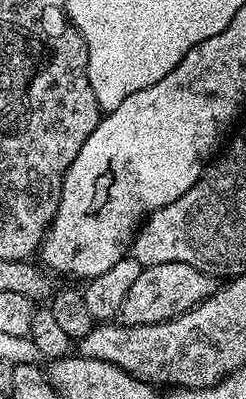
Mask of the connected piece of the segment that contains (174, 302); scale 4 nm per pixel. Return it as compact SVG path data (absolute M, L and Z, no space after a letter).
M158 263L141 268L138 280L130 286L130 292L120 308L121 325L153 325L174 319L202 303L218 288L217 278L210 273L190 267L190 263Z

